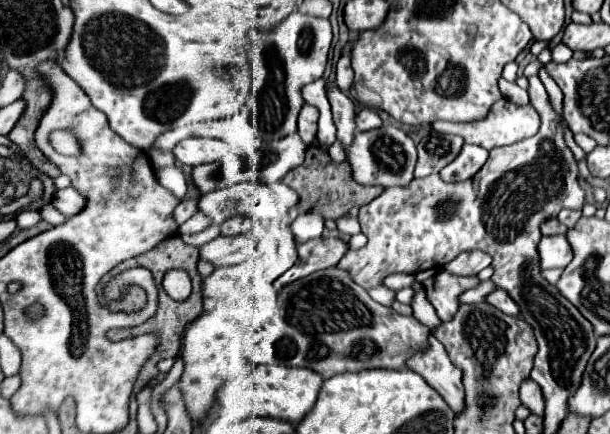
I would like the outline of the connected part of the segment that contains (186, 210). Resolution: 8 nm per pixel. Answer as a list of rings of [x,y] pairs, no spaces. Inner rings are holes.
[[[183,199],[183,201],[179,203],[179,207],[175,207],[175,211],[173,211],[175,223],[183,225],[195,211],[197,211],[197,201],[185,201],[185,199]]]

